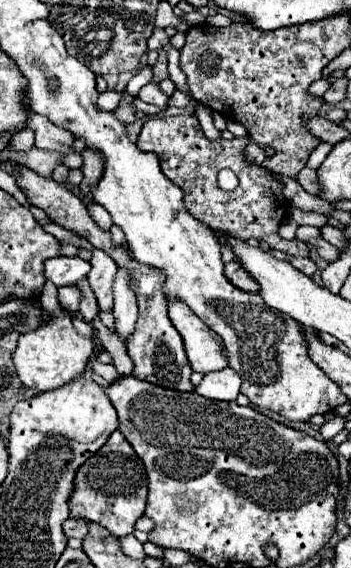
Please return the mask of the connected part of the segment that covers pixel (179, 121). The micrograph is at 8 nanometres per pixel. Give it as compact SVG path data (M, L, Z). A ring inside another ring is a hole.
M153 115L147 117L137 139L137 147L143 151L155 151L161 159L161 169L169 181L173 181L185 193L185 207L193 217L209 225L211 229L229 231L239 239L259 239L271 249L279 249L287 255L307 257L309 249L303 241L285 241L279 237L277 229L289 211L289 205L281 193L281 183L271 179L271 175L255 163L247 163L245 145L249 137L235 137L233 141L209 141L195 115ZM231 167L239 177L239 187L231 193L219 189L217 173Z

